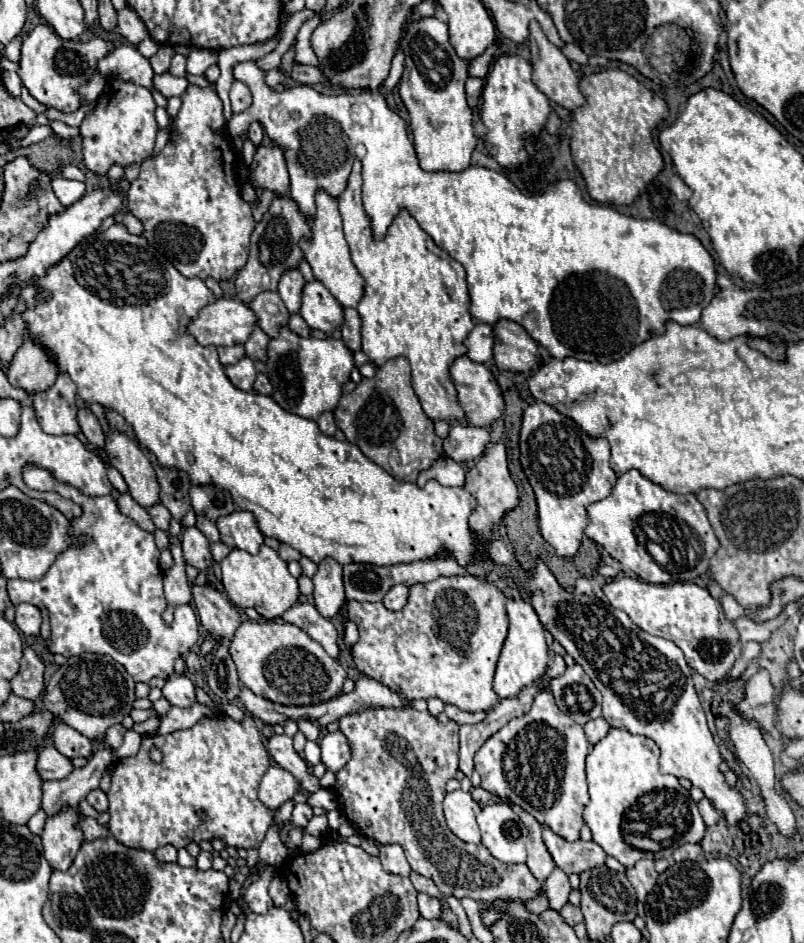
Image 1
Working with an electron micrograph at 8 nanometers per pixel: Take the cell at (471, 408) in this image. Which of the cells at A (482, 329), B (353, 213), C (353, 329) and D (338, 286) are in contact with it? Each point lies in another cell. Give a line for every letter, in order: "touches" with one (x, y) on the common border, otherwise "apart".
A: touches (474, 361)
B: touches (455, 388)
C: apart
D: apart

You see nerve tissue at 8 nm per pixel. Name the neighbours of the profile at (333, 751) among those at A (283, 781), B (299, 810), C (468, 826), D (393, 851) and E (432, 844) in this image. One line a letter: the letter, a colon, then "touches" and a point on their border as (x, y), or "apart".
A: apart
B: apart
C: apart
D: apart
E: touches (348, 746)

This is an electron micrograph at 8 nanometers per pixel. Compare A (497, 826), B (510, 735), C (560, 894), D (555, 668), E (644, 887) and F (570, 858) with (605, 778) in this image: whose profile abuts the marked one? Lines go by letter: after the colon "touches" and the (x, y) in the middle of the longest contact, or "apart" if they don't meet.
A: apart
B: touches (586, 784)
C: apart
D: apart
E: touches (636, 861)
F: touches (601, 847)

